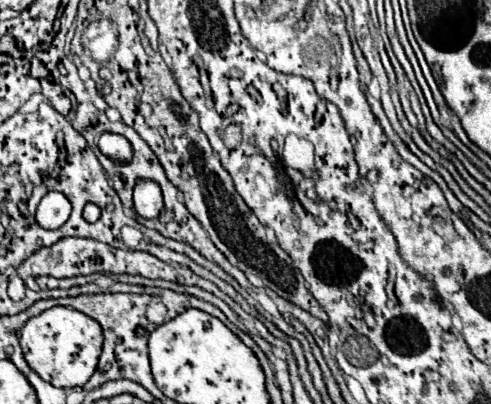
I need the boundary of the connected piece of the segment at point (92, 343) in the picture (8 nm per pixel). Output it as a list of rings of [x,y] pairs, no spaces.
[[[54,306],[30,318],[20,332],[20,346],[28,366],[42,380],[58,388],[76,388],[84,386],[90,380],[98,364],[102,340],[104,338],[100,332],[100,324],[96,320],[88,318],[86,314],[74,308],[64,306]]]

